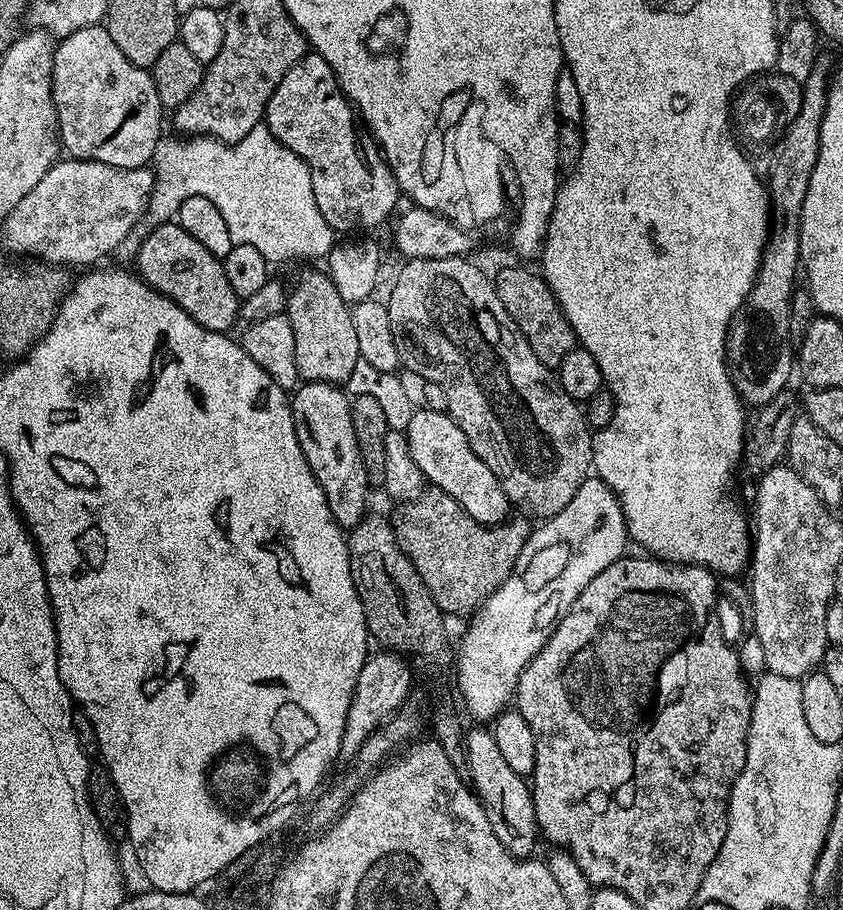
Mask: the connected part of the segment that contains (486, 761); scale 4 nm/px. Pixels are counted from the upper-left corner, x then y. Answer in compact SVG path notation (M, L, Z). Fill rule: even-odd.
M474 726L478 728L468 728L464 737L466 762L468 763L467 779L473 793L478 797L486 810L486 818L490 818L490 830L506 846L506 850L517 858L528 858L533 855L536 848L536 836L538 840L538 829L536 827L536 807L532 801L532 790L529 781L523 776L514 774L510 770L510 765L502 758L502 753L498 751L498 742L494 742L494 734L484 726Z

